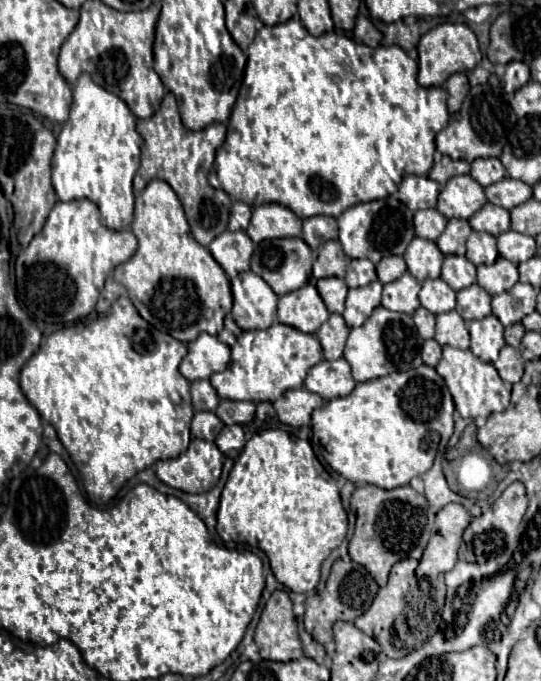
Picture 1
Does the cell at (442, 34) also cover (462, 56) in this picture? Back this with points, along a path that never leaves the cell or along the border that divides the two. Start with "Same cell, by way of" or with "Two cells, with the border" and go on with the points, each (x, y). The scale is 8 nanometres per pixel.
Same cell, by way of (440, 47), (457, 57)

